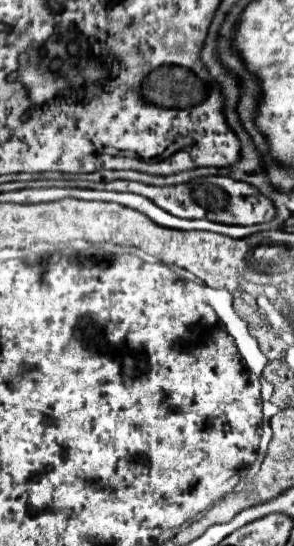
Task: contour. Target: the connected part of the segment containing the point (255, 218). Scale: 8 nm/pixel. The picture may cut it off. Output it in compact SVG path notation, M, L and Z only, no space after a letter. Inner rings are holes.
M200 177L194 179L186 185L176 185L176 187L150 187L144 183L136 183L136 181L102 181L102 183L90 183L86 185L86 189L106 189L106 191L128 191L128 193L138 193L148 197L150 201L154 201L158 207L162 207L164 211L182 217L182 219L208 219L208 221L216 221L216 223L226 223L226 225L256 225L256 223L268 223L276 217L276 205L262 195L254 185L250 183L242 183L242 181L234 181L230 177ZM200 187L206 187L206 199L202 195L196 197L196 191L200 191Z

